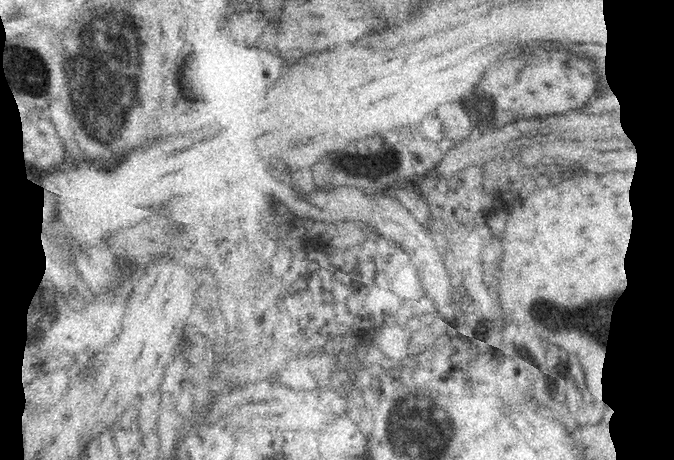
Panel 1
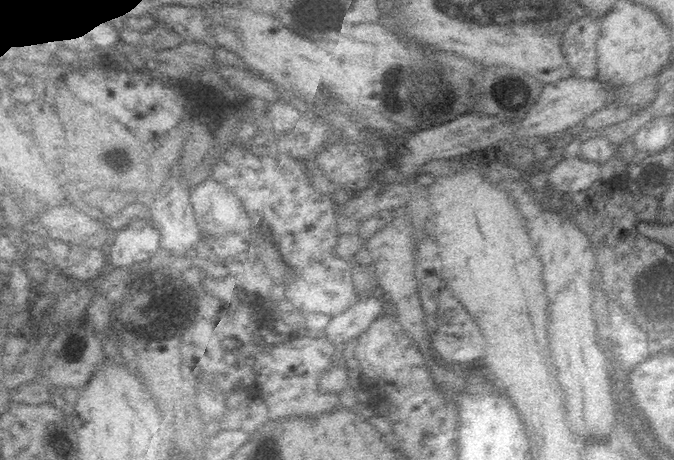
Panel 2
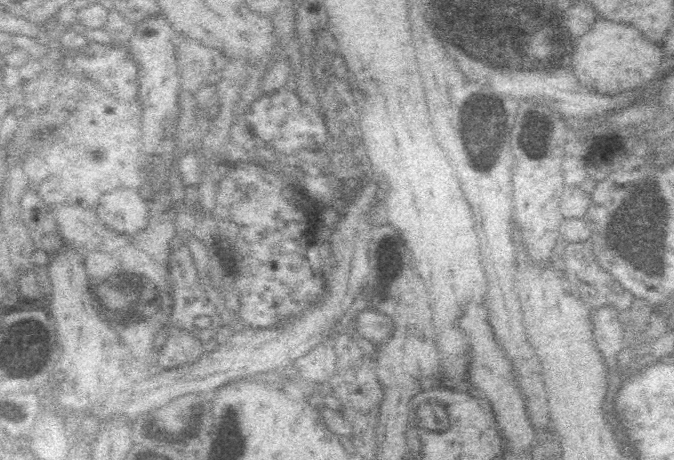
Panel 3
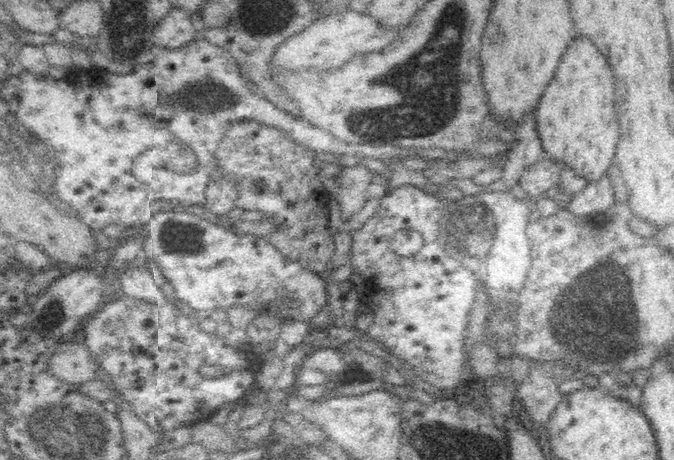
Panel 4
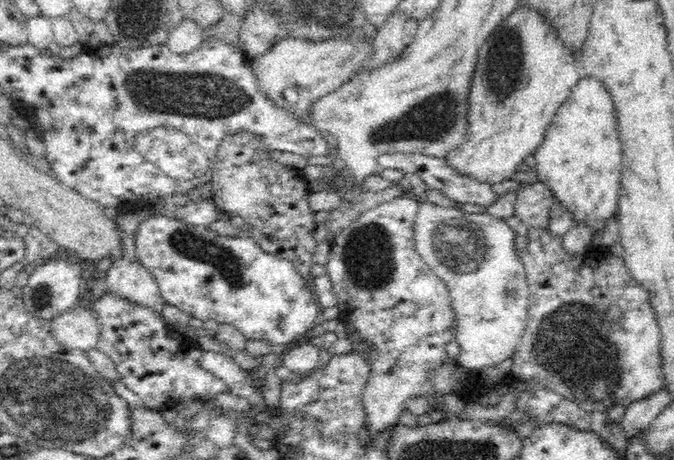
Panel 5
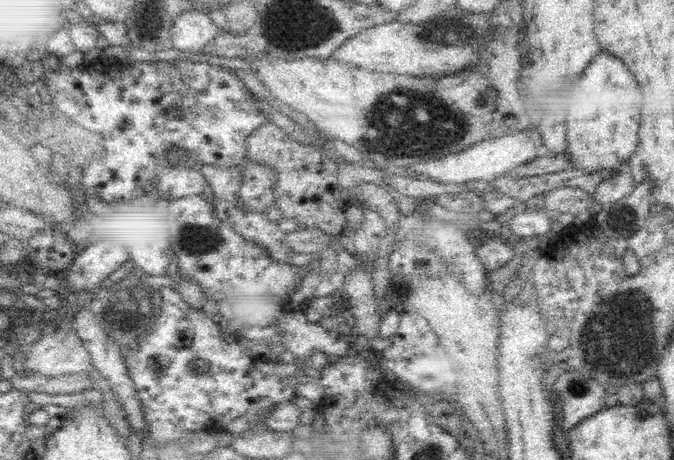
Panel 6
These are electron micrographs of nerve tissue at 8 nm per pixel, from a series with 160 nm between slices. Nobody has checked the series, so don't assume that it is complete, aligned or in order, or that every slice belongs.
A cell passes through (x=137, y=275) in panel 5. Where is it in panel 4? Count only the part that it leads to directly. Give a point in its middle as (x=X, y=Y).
(x=138, y=281)

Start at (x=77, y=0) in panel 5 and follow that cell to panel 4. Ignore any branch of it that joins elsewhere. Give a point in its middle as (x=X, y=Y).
(x=84, y=19)

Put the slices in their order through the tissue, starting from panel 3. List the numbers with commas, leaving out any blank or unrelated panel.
3, 1, 2, 6, 4, 5

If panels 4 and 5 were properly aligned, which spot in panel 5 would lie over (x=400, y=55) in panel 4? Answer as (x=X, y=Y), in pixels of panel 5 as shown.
(x=407, y=62)

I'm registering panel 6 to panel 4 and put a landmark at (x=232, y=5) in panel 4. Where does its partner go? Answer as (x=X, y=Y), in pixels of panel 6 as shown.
(x=260, y=21)

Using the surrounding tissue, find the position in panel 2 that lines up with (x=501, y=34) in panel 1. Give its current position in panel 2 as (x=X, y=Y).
(x=547, y=392)

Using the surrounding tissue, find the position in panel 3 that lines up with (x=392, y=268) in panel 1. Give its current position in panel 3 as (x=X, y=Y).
(x=283, y=301)

